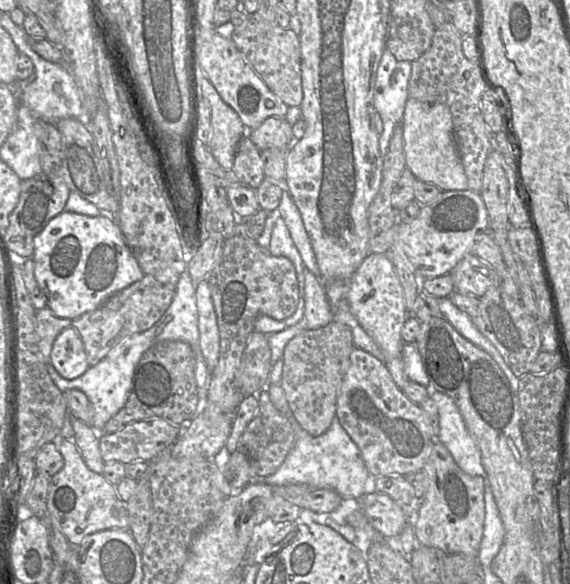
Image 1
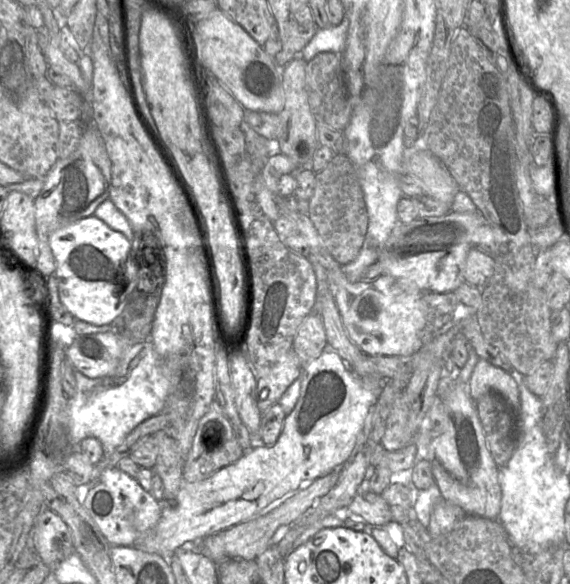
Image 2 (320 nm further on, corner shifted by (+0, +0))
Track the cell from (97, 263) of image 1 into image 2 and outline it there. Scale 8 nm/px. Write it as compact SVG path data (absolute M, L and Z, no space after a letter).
M93 215L55 230L48 243L56 263L54 276L62 304L76 320L111 325L138 283L139 260L131 242Z

